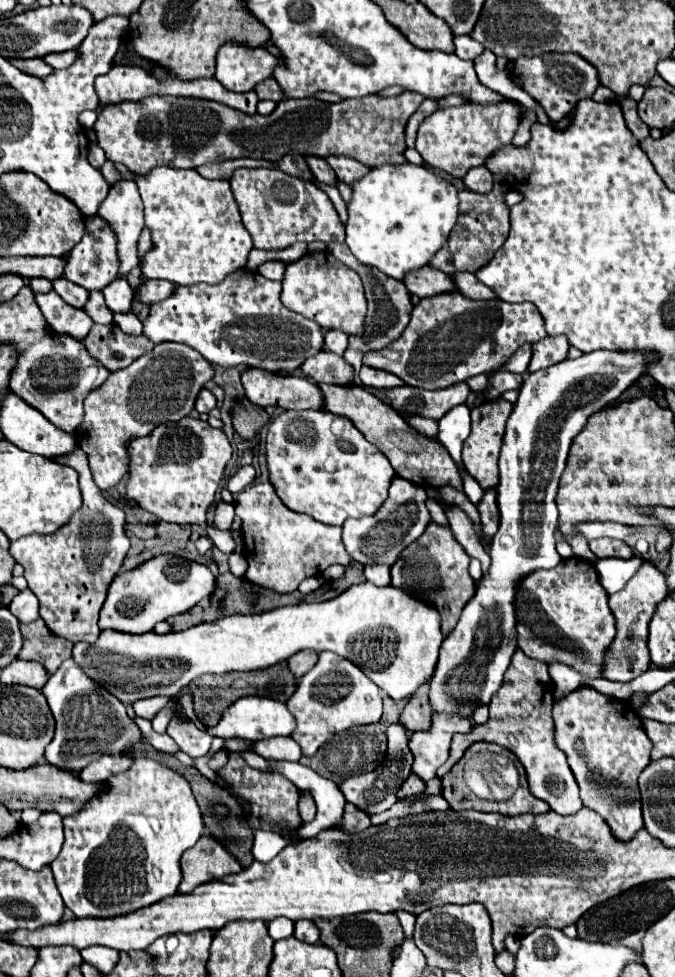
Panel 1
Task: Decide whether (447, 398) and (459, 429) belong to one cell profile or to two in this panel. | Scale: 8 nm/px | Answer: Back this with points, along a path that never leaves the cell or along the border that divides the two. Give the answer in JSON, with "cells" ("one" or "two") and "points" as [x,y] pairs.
{"cells":"two","points":[[437,421],[439,421],[448,411],[451,411],[455,406],[466,403]]}

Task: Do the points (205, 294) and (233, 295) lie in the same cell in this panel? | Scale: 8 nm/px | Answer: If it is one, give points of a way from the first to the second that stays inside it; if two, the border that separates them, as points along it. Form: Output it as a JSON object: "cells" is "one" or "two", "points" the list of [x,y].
{"cells":"one","points":[[207,305]]}

